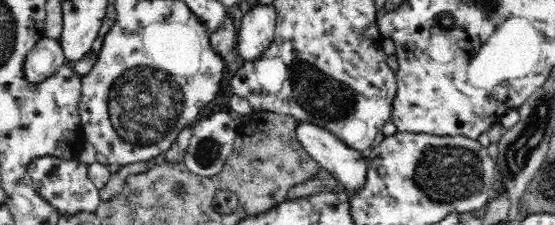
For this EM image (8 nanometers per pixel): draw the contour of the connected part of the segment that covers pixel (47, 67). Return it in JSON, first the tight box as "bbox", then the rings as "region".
{"bbox":[24,38,64,81],"region":[[[41,38],[27,53],[24,74],[28,81],[40,81],[52,76],[57,68],[64,66],[63,48],[59,40]]]}

